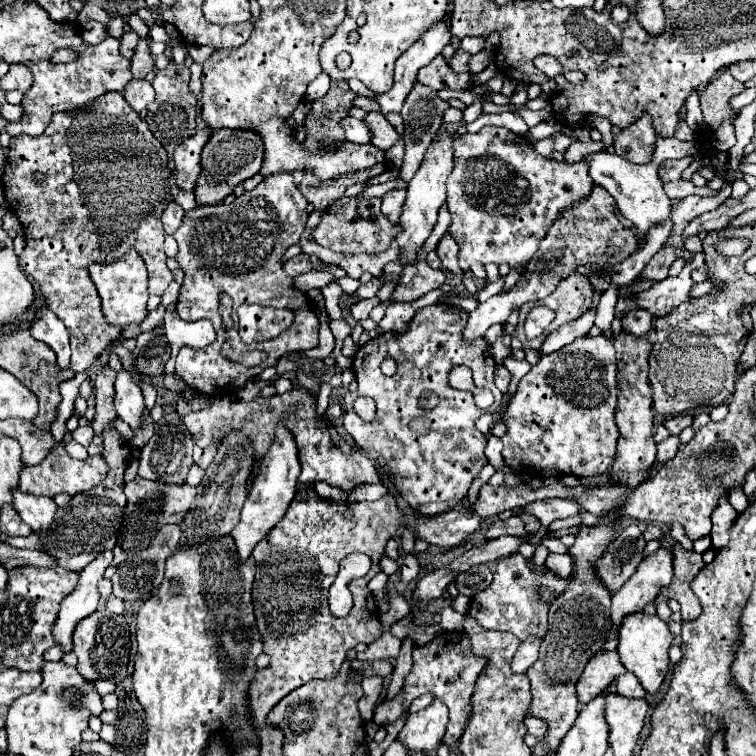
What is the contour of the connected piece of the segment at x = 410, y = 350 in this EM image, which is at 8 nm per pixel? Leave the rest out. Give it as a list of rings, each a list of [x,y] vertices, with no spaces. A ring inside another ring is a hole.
[[[431,304],[415,312],[407,332],[379,334],[353,356],[353,372],[359,388],[357,392],[345,394],[345,430],[357,446],[385,470],[407,504],[423,516],[443,514],[467,496],[471,482],[487,464],[487,456],[483,454],[487,436],[475,428],[475,420],[485,412],[495,414],[503,402],[503,394],[493,384],[495,360],[489,342],[485,338],[463,340],[467,316],[465,310],[451,304]],[[387,358],[397,362],[393,376],[381,372],[381,362]],[[457,364],[465,364],[473,370],[475,386],[493,392],[495,402],[489,410],[479,410],[471,392],[449,386],[447,374]],[[425,392],[437,394],[439,404],[435,408],[421,406],[421,394]],[[357,396],[375,398],[375,420],[365,422],[355,414],[353,402]]]

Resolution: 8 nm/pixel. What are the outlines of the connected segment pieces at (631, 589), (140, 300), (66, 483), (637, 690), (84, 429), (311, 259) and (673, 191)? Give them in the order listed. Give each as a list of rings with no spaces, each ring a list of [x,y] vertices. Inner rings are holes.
[[[659,548],[647,556],[631,580],[627,580],[627,584],[623,584],[623,588],[619,588],[611,598],[611,618],[615,628],[627,614],[639,612],[647,602],[655,600],[659,590],[671,584],[671,576],[671,548]]]
[[[127,252],[111,264],[91,264],[89,274],[101,296],[101,312],[111,326],[123,330],[129,324],[141,324],[147,318],[147,270],[135,252]]]
[[[63,444],[55,446],[49,456],[35,464],[35,466],[25,466],[21,470],[21,480],[19,480],[19,490],[27,492],[27,494],[35,494],[35,496],[57,496],[57,494],[69,494],[75,496],[79,492],[87,492],[91,488],[95,488],[99,482],[103,482],[107,476],[107,462],[103,460],[101,454],[91,456],[87,460],[77,460],[71,458],[69,452],[65,450]]]
[[[625,672],[623,676],[617,678],[617,692],[621,696],[629,696],[629,698],[643,698],[643,686],[639,684],[639,680],[635,680],[635,676],[631,676],[631,672]]]
[[[85,424],[85,426],[79,426],[75,432],[73,432],[73,440],[75,442],[79,442],[81,446],[89,446],[91,444],[91,438],[93,438],[93,428],[91,428],[91,424]]]
[[[299,254],[299,256],[293,256],[289,258],[285,264],[283,264],[283,270],[293,278],[293,276],[299,276],[303,272],[309,272],[313,268],[319,268],[321,262],[315,258],[315,256],[309,256],[309,254]]]
[[[682,178],[667,182],[663,185],[663,189],[670,199],[683,199],[689,195],[697,195],[701,197],[713,197],[719,191],[712,190],[707,186],[696,187],[692,181],[683,180]]]

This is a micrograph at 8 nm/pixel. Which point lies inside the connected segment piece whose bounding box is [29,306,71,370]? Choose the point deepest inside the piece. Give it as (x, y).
(47, 327)

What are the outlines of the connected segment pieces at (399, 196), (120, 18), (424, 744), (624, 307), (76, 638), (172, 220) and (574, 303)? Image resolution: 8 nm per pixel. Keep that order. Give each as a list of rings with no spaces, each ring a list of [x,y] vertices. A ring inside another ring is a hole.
[[[395,188],[395,190],[389,190],[383,196],[381,210],[395,224],[399,222],[399,216],[401,216],[401,208],[403,208],[403,202],[405,202],[405,192],[407,192],[405,188]]]
[[[117,14],[109,20],[107,24],[107,34],[113,36],[113,38],[121,38],[123,36],[123,26],[125,26],[125,16],[123,14]]]
[[[433,700],[427,708],[409,716],[397,740],[411,752],[435,750],[443,742],[447,730],[447,706],[441,700]]]
[[[687,264],[679,276],[665,278],[665,280],[657,282],[649,290],[635,294],[633,300],[619,298],[617,308],[615,308],[615,316],[623,318],[633,308],[653,310],[653,316],[657,316],[657,318],[667,316],[669,312],[673,312],[673,308],[677,308],[679,304],[683,304],[691,298],[693,284],[695,282],[691,278],[691,266]]]
[[[101,608],[87,616],[87,620],[79,620],[73,632],[73,652],[79,658],[77,670],[87,680],[111,680],[115,684],[123,682],[127,676],[127,664],[129,664],[129,626],[123,616],[111,614],[109,610]]]
[[[169,202],[165,212],[163,212],[163,226],[167,234],[175,234],[177,228],[181,226],[181,218],[183,218],[183,208],[175,202]]]
[[[569,276],[567,280],[563,280],[555,292],[551,292],[551,296],[539,300],[539,302],[526,303],[521,310],[519,310],[519,324],[515,328],[517,338],[521,340],[523,348],[531,348],[531,350],[539,350],[539,344],[543,344],[545,336],[559,328],[565,322],[571,322],[575,318],[579,318],[583,312],[587,312],[593,304],[593,288],[589,284],[589,280],[585,276]],[[536,306],[547,306],[555,312],[555,320],[551,322],[551,326],[547,328],[547,332],[543,332],[539,338],[535,340],[527,340],[523,334],[523,322],[525,316],[531,308]]]

